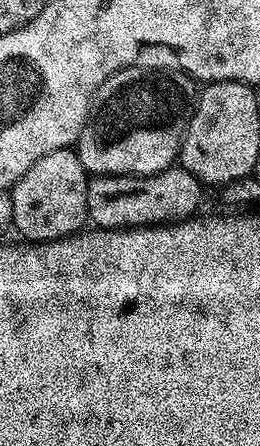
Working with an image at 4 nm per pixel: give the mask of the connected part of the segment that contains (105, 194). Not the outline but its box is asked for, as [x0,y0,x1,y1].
[86,167,204,229]

